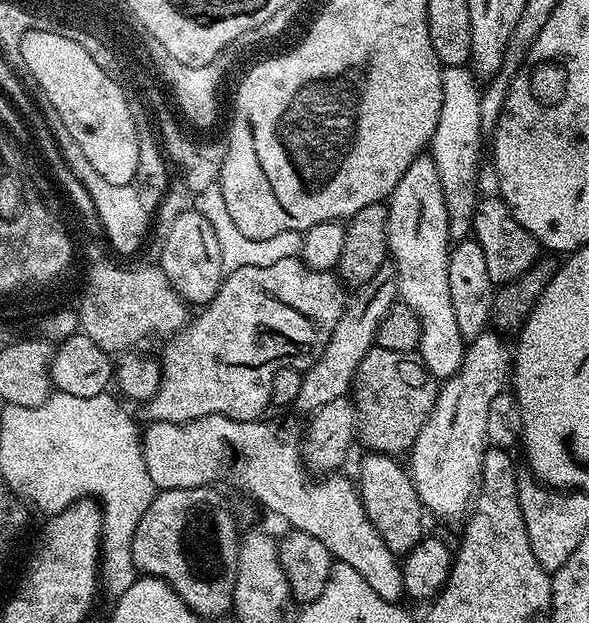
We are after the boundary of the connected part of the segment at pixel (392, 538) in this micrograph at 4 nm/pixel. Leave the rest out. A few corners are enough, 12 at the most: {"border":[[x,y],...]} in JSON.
{"border":[[369,452],[359,493],[387,548],[426,537],[425,505],[396,457]]}

